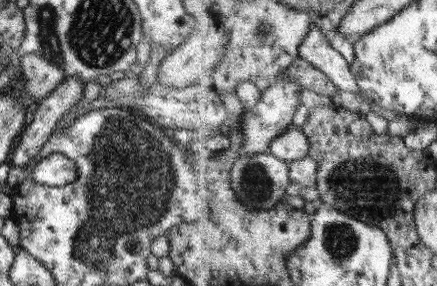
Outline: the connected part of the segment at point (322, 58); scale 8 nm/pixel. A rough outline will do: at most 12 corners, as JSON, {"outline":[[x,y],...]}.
{"outline":[[314,21],[300,59],[337,90],[360,90],[347,60]]}

